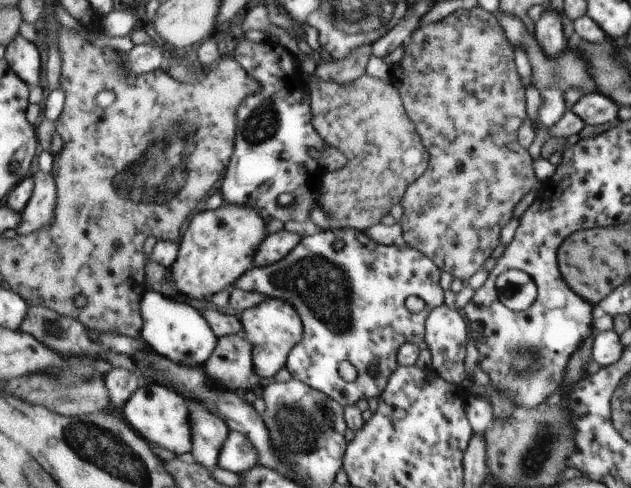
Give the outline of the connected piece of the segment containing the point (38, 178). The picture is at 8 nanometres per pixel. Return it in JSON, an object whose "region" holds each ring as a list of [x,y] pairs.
{"region":[[[38,170],[34,175],[34,189],[31,200],[27,203],[23,222],[16,228],[17,235],[28,235],[44,226],[53,219],[58,203],[58,184],[52,171]]]}

